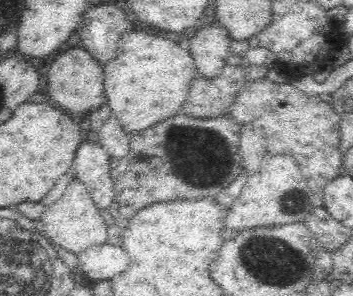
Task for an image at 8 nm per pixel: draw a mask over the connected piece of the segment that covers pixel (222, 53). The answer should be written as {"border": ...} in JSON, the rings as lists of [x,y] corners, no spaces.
{"border":[[[221,24],[201,28],[191,40],[196,76],[205,78],[219,76],[222,66],[231,56],[231,41],[229,31]]]}

